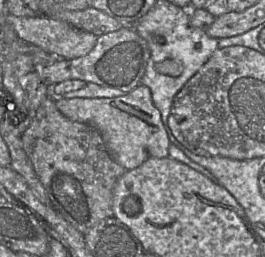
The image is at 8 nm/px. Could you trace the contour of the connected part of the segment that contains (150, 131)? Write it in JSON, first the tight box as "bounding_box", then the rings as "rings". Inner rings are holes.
{"bounding_box":[56,85,171,171],"rings":[[[139,85],[115,98],[57,98],[56,106],[68,119],[95,127],[110,156],[126,171],[139,167],[148,158],[169,156],[171,141],[147,86]]]}

